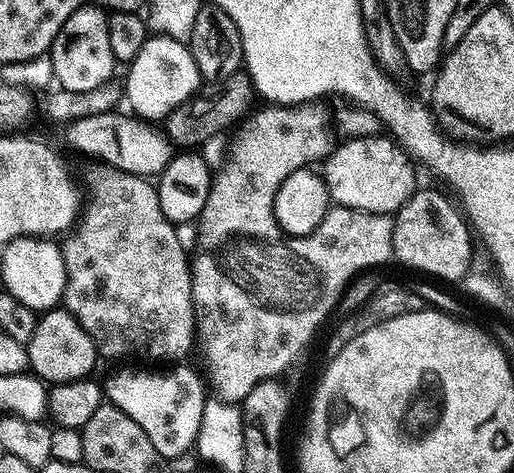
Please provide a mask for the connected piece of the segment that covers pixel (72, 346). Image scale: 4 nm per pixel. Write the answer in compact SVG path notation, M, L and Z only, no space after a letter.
M66 307L46 310L39 317L37 327L33 331L33 339L29 339L25 344L30 372L52 386L69 381L82 381L94 374L91 372L95 369L97 350L93 339Z

